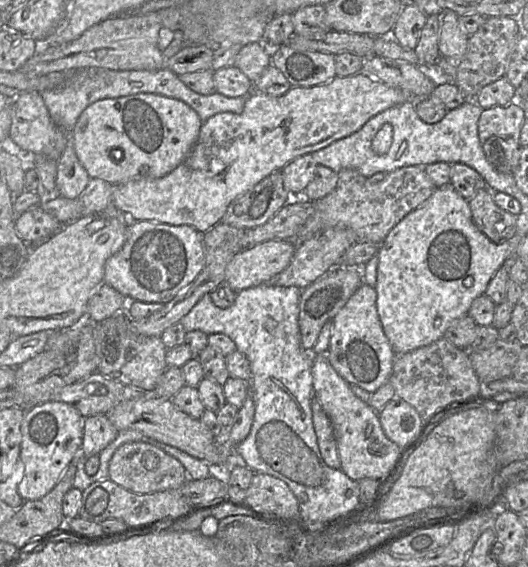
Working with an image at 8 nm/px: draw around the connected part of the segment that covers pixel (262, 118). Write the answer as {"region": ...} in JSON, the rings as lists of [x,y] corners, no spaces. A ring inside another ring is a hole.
{"region":[[[360,72],[356,75],[349,77],[335,77],[325,84],[321,84],[313,87],[291,87],[284,95],[281,96],[270,96],[259,93],[257,91],[251,92],[245,100],[244,109],[240,114],[234,114],[231,112],[218,113],[208,120],[202,123],[200,133],[196,143],[190,151],[187,158],[177,166],[169,174],[159,177],[141,177],[127,181],[125,183],[113,185],[112,192],[112,205],[120,212],[125,214],[131,221],[152,221],[160,222],[169,225],[188,225],[200,232],[202,235],[209,229],[214,227],[216,224],[221,222],[228,206],[240,195],[252,189],[256,184],[262,181],[265,177],[270,175],[272,172],[282,170],[289,162],[294,159],[305,155],[312,154],[319,151],[322,148],[327,147],[331,143],[350,136],[355,133],[373,116],[378,113],[387,110],[391,107],[397,106],[405,102],[409,98],[400,88],[392,87],[384,82],[378,81],[373,77],[367,75],[364,72]]]}

